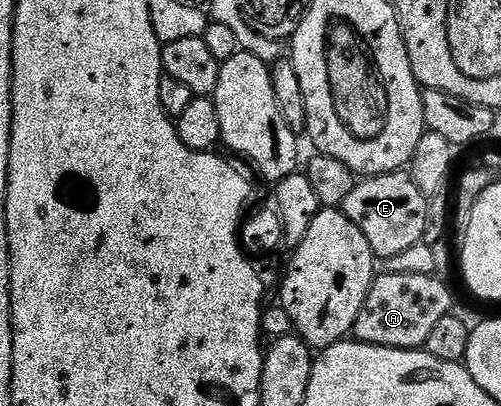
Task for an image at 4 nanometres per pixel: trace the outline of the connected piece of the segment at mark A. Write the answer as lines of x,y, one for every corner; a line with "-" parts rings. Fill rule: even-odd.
381,271
370,286
370,294
366,294
362,314
358,314
358,322
354,322
351,335
362,344
423,349
436,323
453,311
452,292
438,277
436,274

